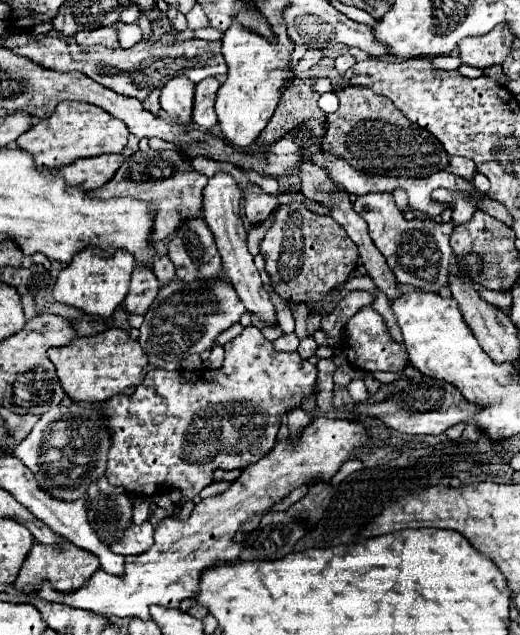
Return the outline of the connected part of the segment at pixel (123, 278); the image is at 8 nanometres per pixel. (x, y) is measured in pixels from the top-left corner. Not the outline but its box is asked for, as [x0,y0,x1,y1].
[52,249,136,317]

